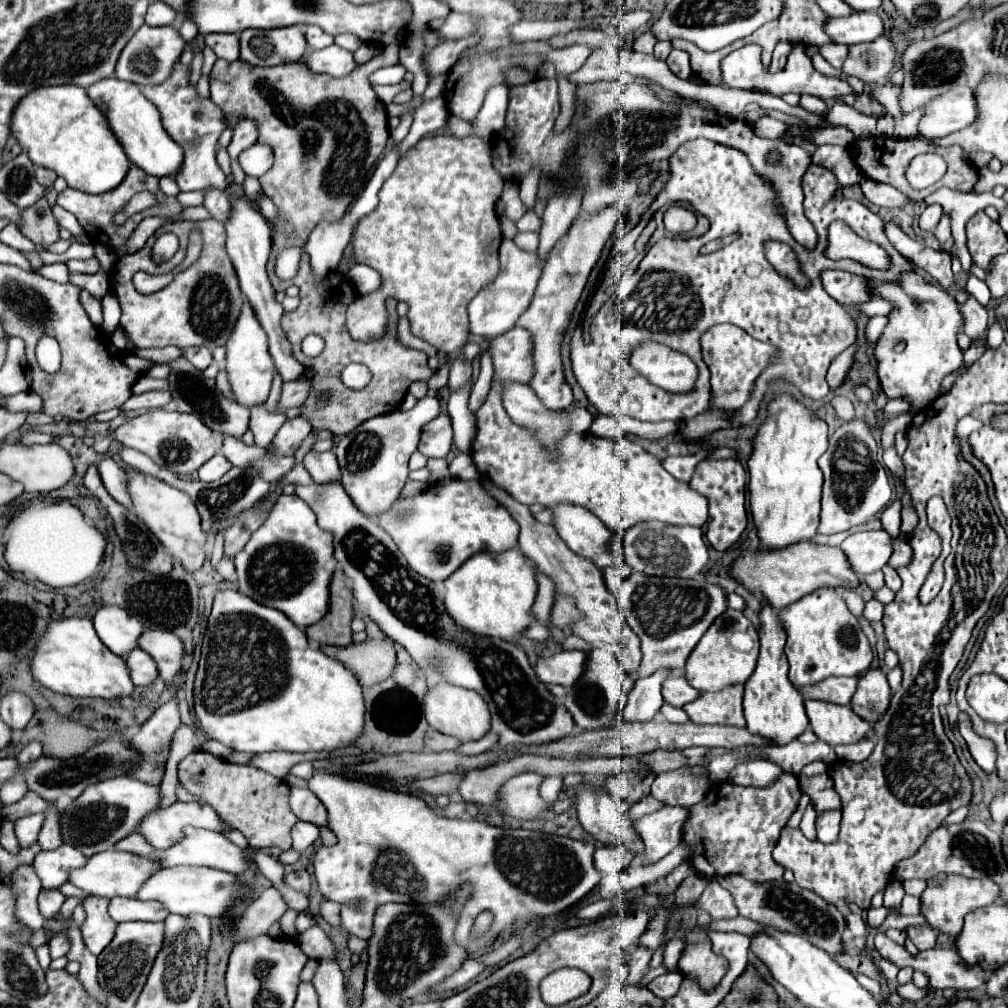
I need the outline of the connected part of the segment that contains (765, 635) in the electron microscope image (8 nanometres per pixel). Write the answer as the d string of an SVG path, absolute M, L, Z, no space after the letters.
M764 605L762 613L762 629L760 629L760 657L754 673L744 683L744 717L746 727L752 735L760 735L770 739L774 745L788 745L792 739L798 739L806 727L808 717L804 711L804 697L788 679L788 661L784 655L786 633L780 627L776 613Z

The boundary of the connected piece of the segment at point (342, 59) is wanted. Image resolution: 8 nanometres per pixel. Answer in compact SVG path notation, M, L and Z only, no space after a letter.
M338 45L308 53L306 63L314 73L326 73L332 77L346 77L356 67L354 55Z

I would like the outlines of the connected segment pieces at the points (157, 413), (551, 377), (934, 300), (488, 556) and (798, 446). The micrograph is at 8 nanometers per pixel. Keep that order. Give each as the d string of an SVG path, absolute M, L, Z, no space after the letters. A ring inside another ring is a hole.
M164 409L146 411L142 415L126 421L124 425L120 425L116 429L116 439L124 447L132 447L132 449L138 449L140 453L148 455L156 465L176 473L178 477L186 477L186 475L194 473L196 469L200 469L222 447L222 435L218 435L212 429L208 429L206 425L202 425L202 421L198 421L198 417L190 417L190 415L176 413L176 411L164 411Z
M618 203L602 207L594 213L582 211L576 217L576 221L572 223L570 231L564 237L560 237L558 243L548 253L544 273L538 281L536 295L534 295L530 307L526 309L526 313L522 313L522 317L516 323L518 327L528 329L532 335L534 375L530 379L530 387L534 389L534 393L538 395L542 405L546 405L548 409L564 409L564 407L572 405L572 387L564 379L564 365L562 365L562 357L560 357L562 339L564 339L570 317L584 291L584 285L588 281L592 267L596 265L606 241L612 237L618 223L622 219L626 219L626 215L628 215L628 207L618 205Z
M914 269L900 273L896 285L882 285L880 289L874 289L872 295L894 305L888 315L888 325L874 349L876 377L888 399L908 399L910 411L916 413L940 395L942 379L962 365L964 353L956 343L956 333L962 331L958 303L952 293L932 285L932 281ZM900 339L906 343L906 349L896 353L894 345Z
M520 549L502 553L478 551L458 571L444 581L444 601L448 613L472 633L494 635L506 641L518 641L520 633L532 625L532 603L538 591L534 565Z
M788 391L774 393L772 401L766 407L768 417L760 425L754 437L754 449L748 459L750 473L750 507L752 517L758 527L758 535L762 539L764 549L778 549L798 541L806 541L816 535L820 521L820 497L822 497L822 469L818 467L818 459L828 449L828 425L808 407L804 407L798 399L794 399Z

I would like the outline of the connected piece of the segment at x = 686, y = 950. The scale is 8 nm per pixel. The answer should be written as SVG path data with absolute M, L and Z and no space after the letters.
M684 939L678 969L684 977L694 979L702 989L714 989L726 975L728 961L712 951L712 943L688 943Z

